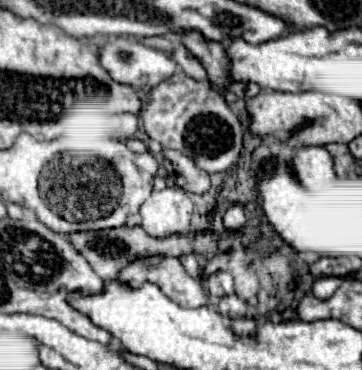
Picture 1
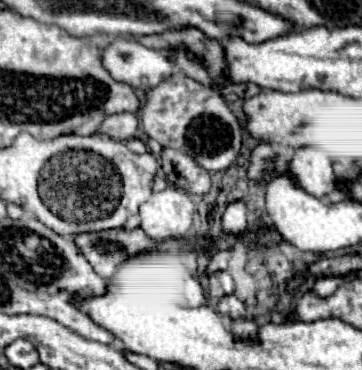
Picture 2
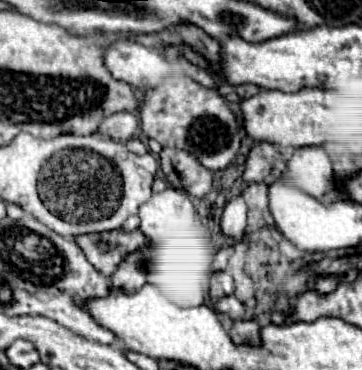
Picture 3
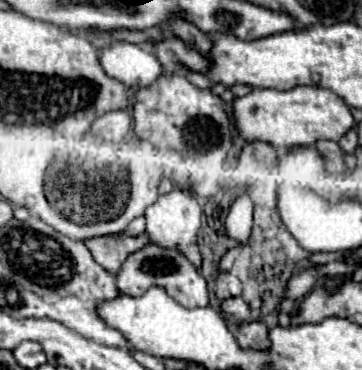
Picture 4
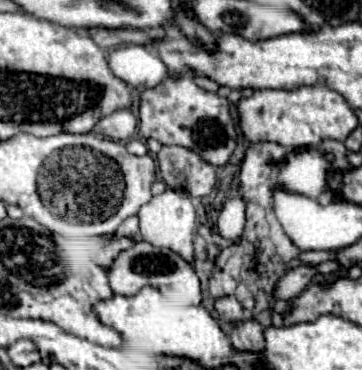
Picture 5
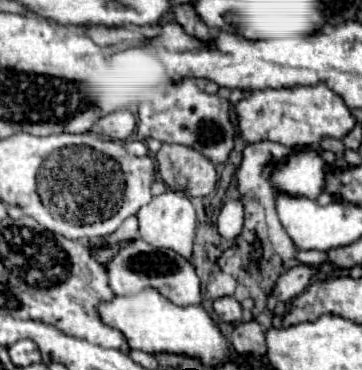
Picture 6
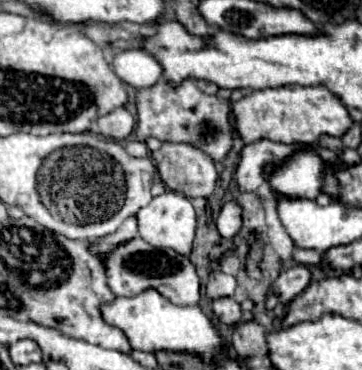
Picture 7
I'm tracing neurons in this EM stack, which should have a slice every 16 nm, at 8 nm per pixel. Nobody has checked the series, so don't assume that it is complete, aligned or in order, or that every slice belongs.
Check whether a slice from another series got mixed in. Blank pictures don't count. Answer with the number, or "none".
none

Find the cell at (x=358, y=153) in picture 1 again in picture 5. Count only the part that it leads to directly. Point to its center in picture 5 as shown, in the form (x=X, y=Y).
(x=356, y=141)

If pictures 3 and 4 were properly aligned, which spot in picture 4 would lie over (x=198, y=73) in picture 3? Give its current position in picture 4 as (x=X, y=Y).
(x=192, y=72)

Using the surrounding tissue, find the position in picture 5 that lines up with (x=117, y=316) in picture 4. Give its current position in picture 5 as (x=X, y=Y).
(x=111, y=315)

